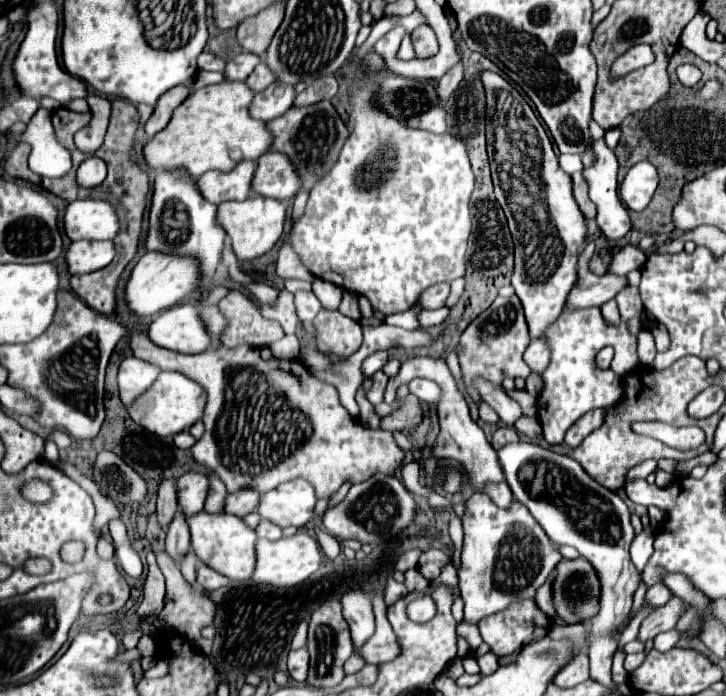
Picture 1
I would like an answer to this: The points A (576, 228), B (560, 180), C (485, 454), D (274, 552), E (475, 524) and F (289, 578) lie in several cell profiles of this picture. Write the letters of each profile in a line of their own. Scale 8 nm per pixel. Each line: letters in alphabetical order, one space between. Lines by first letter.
A B
C
D F
E

